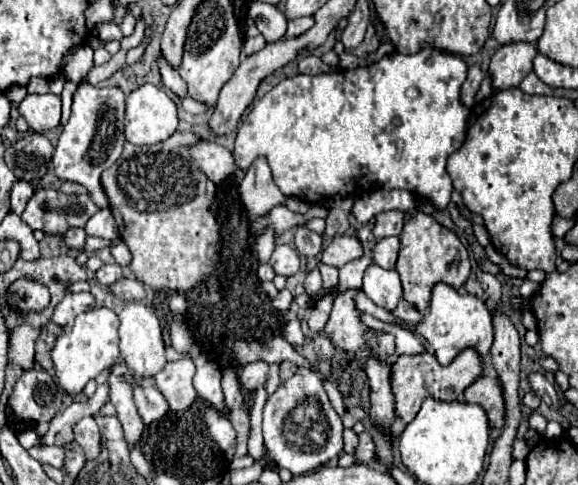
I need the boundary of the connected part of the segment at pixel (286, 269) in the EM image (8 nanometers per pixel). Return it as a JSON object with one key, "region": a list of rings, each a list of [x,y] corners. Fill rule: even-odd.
{"region":[[[277,245],[271,259],[269,259],[269,263],[275,269],[275,273],[283,275],[283,277],[295,275],[299,271],[299,267],[301,267],[299,253],[291,245]]]}

